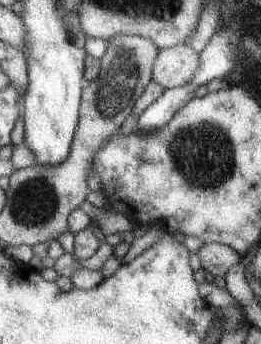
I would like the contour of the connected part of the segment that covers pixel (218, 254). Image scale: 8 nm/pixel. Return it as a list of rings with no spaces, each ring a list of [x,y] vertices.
[[[204,243],[200,246],[197,254],[204,270],[215,277],[223,278],[234,264],[242,262],[243,259],[234,249],[222,243]]]

